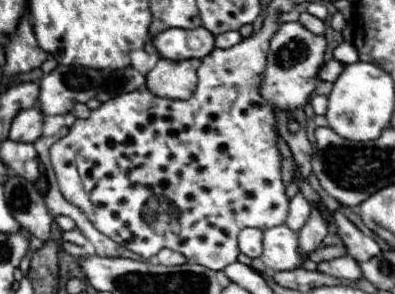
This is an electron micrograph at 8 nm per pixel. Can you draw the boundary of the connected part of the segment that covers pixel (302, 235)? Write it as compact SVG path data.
M311 206L311 216L305 222L305 226L299 230L299 246L301 246L303 256L309 256L309 252L319 248L319 244L325 236L327 236L327 222L325 222L321 210Z

